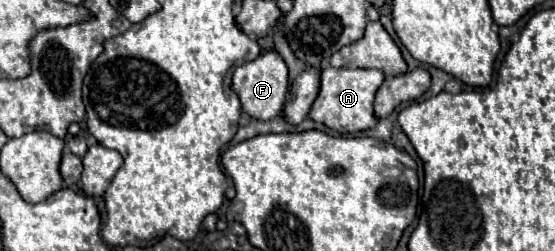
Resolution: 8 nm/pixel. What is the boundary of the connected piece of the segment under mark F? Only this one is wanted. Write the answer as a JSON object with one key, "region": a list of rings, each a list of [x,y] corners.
{"region":[[[278,52],[260,54],[256,60],[238,66],[232,74],[232,90],[238,94],[242,110],[256,120],[272,120],[280,114],[288,94],[288,68]]]}

